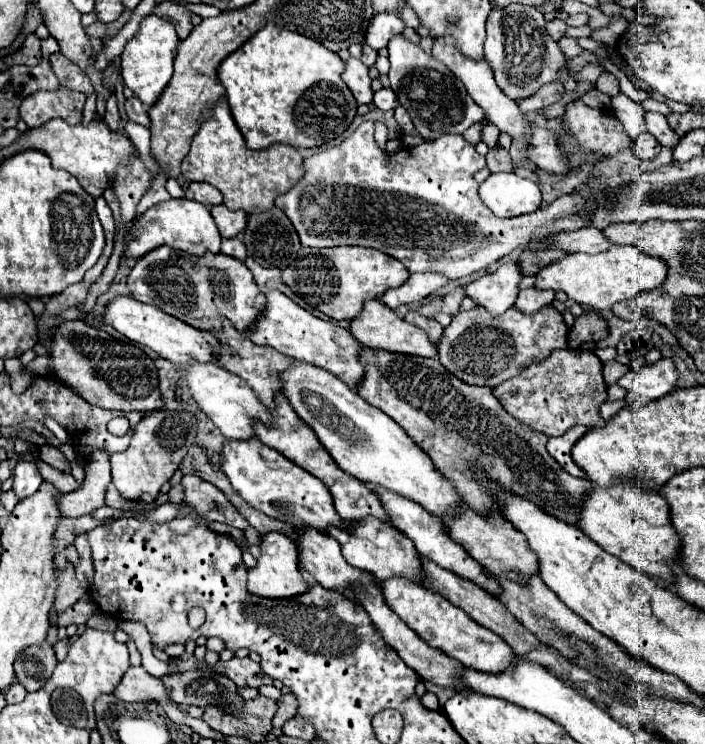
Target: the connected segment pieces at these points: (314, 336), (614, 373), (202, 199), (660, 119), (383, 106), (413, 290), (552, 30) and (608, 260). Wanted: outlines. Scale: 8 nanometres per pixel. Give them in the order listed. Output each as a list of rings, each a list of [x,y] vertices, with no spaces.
[[[269,290],[265,296],[267,296],[265,312],[257,320],[255,328],[247,332],[247,338],[255,344],[271,346],[289,358],[319,366],[335,374],[349,388],[357,390],[359,382],[363,380],[363,364],[359,362],[359,350],[363,350],[363,346],[351,336],[351,332],[345,328],[339,328],[333,322],[325,322],[313,316],[311,312],[303,310],[301,306],[297,306],[293,300],[289,300],[285,294],[277,290]]]
[[[611,360],[611,362],[605,362],[605,370],[603,370],[603,376],[605,376],[605,384],[615,384],[629,368],[619,364],[617,360]]]
[[[191,182],[185,190],[185,198],[189,200],[195,200],[199,204],[205,204],[205,206],[217,206],[217,204],[223,204],[223,196],[217,188],[209,186],[209,184],[203,184],[203,182]]]
[[[647,112],[647,132],[651,132],[665,148],[675,148],[679,144],[679,136],[669,128],[667,124],[667,118],[663,114],[657,114],[657,112]]]
[[[383,88],[379,92],[375,92],[373,96],[373,104],[379,108],[379,110],[395,110],[399,106],[397,102],[397,96],[391,88]]]
[[[413,274],[403,286],[387,290],[383,294],[383,302],[389,308],[397,308],[403,304],[417,304],[423,298],[427,298],[431,292],[435,292],[437,288],[445,286],[449,282],[449,278],[441,276],[441,274]]]
[[[555,18],[555,20],[547,22],[545,26],[547,26],[547,32],[551,34],[551,38],[555,38],[555,40],[561,40],[561,38],[565,36],[567,22],[565,22],[565,20],[561,20],[561,18]]]
[[[611,246],[601,254],[569,254],[535,274],[537,290],[561,290],[581,306],[611,310],[621,300],[635,298],[639,292],[661,286],[667,278],[667,266],[659,258],[643,254],[637,246]]]

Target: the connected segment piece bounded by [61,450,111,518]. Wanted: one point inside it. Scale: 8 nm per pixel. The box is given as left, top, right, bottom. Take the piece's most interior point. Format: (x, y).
(92, 496)

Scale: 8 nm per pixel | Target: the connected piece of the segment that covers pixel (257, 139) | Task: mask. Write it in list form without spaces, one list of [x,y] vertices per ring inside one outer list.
[[[265,24],[239,50],[219,66],[219,80],[227,90],[227,102],[251,150],[263,150],[273,142],[295,148],[323,146],[341,136],[357,114],[357,102],[341,80],[345,62],[319,42]]]

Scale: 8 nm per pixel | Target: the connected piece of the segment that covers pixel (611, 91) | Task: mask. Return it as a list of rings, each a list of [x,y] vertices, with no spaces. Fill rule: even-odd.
[[[603,72],[603,74],[597,78],[595,86],[597,86],[599,92],[605,92],[607,96],[615,96],[615,94],[619,92],[619,80],[617,80],[615,74],[611,74],[611,72]]]

